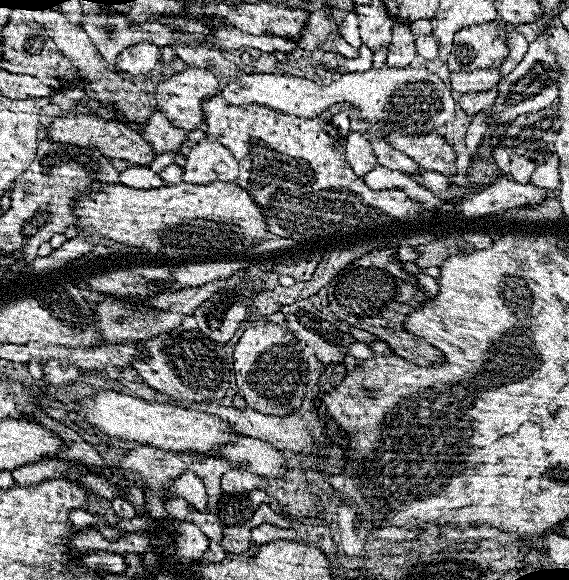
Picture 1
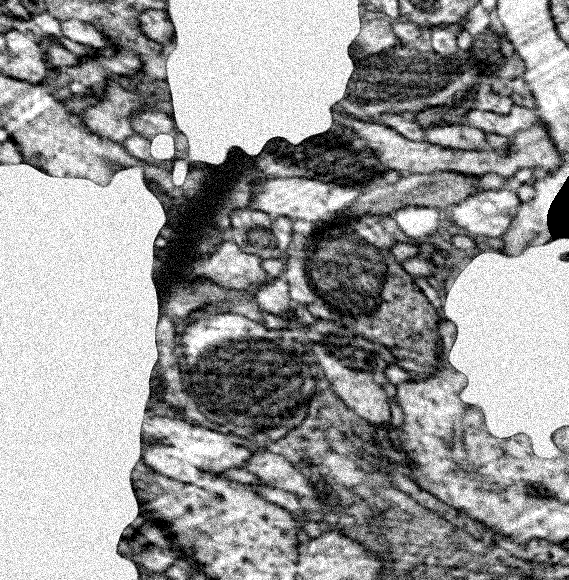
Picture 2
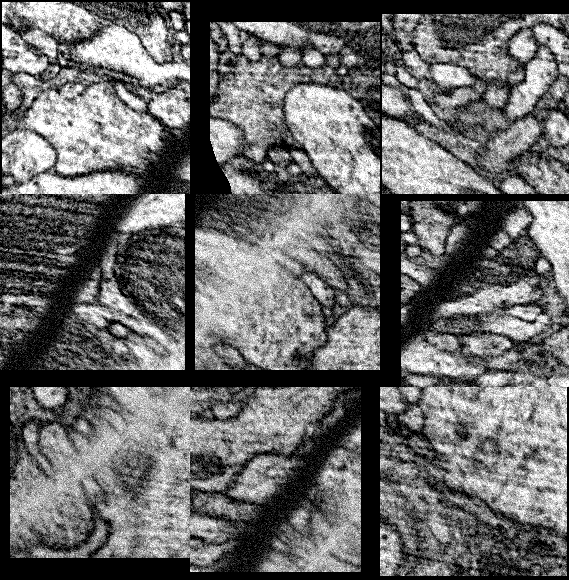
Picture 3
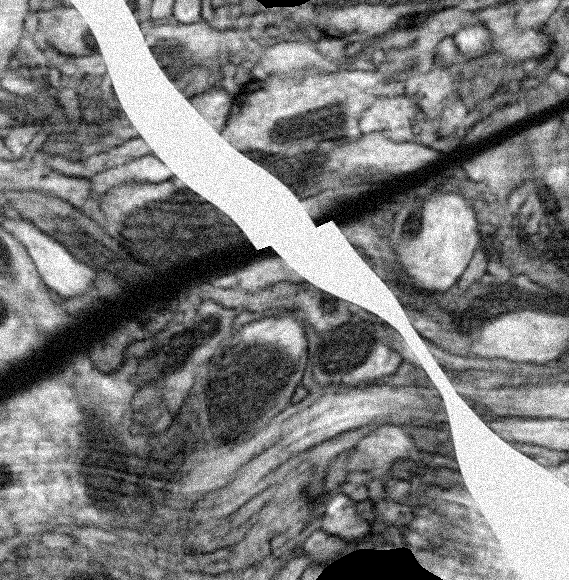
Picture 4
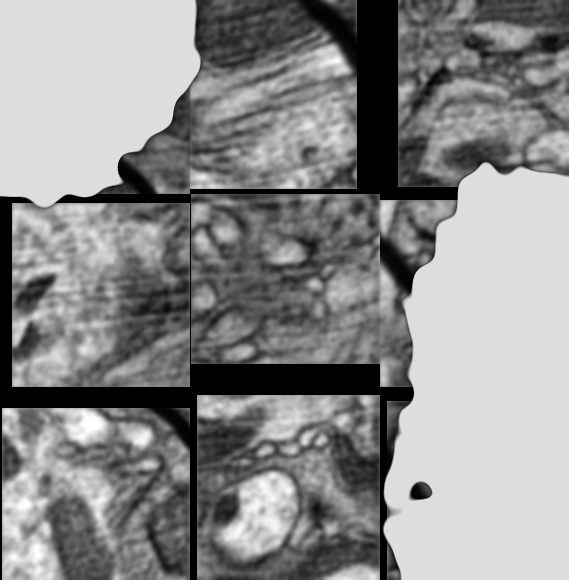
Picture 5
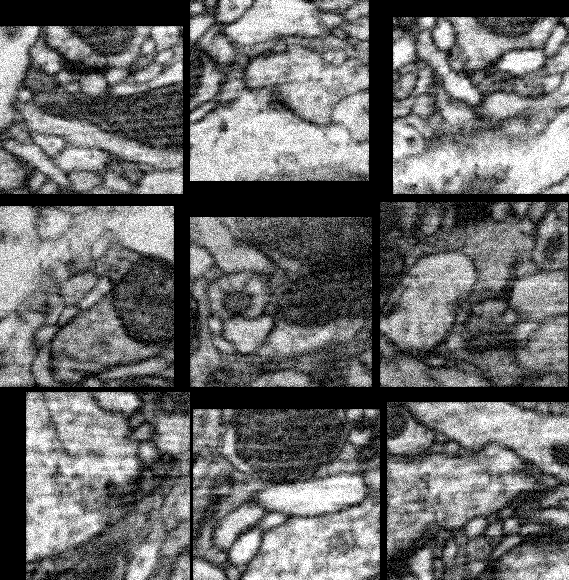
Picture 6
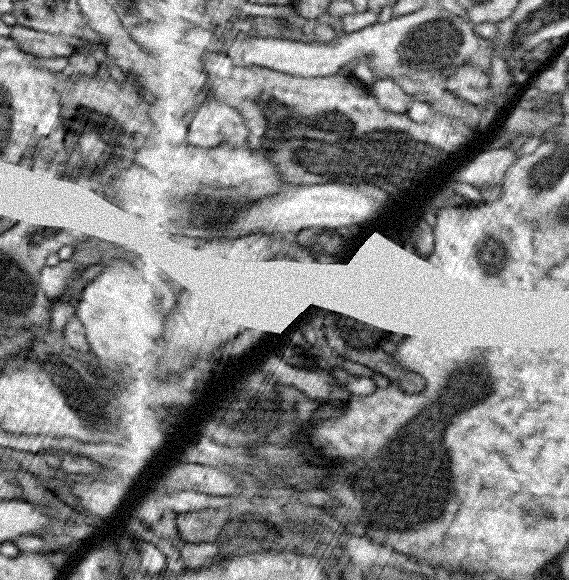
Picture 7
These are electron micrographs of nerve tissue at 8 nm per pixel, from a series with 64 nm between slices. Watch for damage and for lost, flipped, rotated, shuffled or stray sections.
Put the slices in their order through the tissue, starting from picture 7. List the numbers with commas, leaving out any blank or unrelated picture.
7, 1, 4, 5, 2, 3, 6

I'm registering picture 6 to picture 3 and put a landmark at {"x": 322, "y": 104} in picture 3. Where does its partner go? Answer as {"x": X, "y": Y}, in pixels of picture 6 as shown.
{"x": 441, "y": 268}

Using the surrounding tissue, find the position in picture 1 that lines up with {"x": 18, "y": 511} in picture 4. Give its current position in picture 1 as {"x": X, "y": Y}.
{"x": 530, "y": 501}

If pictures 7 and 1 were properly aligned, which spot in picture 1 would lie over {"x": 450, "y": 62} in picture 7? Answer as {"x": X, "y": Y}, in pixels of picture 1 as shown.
{"x": 424, "y": 130}

